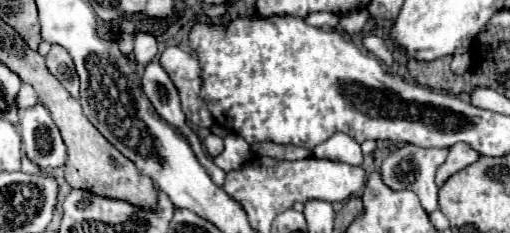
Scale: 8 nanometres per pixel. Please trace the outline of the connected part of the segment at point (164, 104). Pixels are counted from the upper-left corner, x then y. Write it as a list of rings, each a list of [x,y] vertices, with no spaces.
[[[149,62],[145,66],[143,90],[145,90],[147,98],[151,100],[151,104],[155,106],[155,110],[159,112],[159,116],[163,120],[167,120],[169,124],[177,126],[187,136],[187,140],[191,142],[191,148],[193,148],[195,156],[207,168],[207,172],[215,180],[215,184],[223,186],[227,172],[221,170],[221,168],[217,168],[209,158],[205,158],[205,152],[203,152],[203,146],[201,146],[199,138],[191,132],[191,128],[185,122],[185,114],[183,114],[181,102],[179,102],[179,92],[177,92],[175,84],[171,82],[171,78],[167,76],[167,72],[161,68],[159,62]]]

